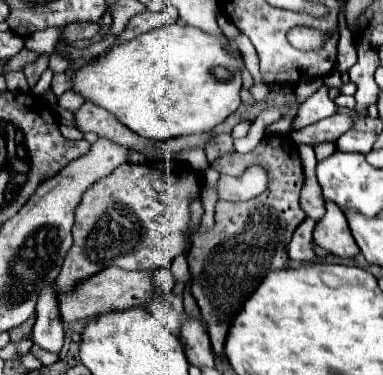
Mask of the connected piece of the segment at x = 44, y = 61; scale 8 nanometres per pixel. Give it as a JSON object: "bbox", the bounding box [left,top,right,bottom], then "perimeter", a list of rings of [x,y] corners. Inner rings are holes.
{"bbox":[24,55,50,87],"perimeter":[[[40,55],[34,63],[28,63],[24,67],[24,73],[26,73],[26,79],[28,79],[30,87],[34,87],[36,81],[40,79],[40,75],[48,69],[48,61],[50,61],[50,55]]]}

